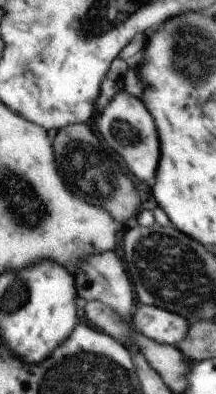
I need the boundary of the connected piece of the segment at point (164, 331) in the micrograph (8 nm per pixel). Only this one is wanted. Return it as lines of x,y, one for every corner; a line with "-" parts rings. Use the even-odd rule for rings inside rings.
150,305
138,307
132,321
140,334
155,342
171,346
176,346
184,340
190,327
184,317

